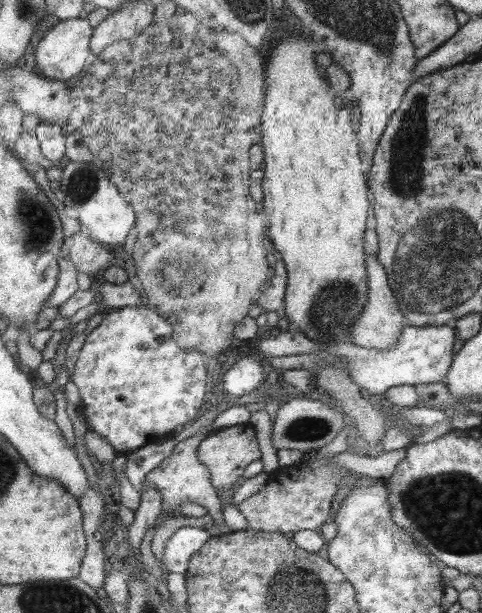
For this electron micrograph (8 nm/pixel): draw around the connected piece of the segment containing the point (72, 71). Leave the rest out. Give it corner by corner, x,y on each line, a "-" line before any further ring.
76,17
58,21
58,23
54,25
52,29
46,31
42,39
37,42
34,58
36,68
38,68
40,75
58,81
66,81
72,78
72,76
76,76
76,74
82,70
82,67
84,67
86,58
90,56
92,34
94,34
94,29
88,24
88,20
86,19

